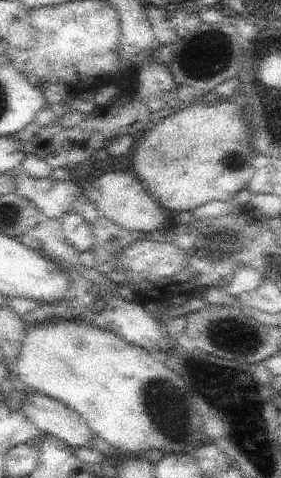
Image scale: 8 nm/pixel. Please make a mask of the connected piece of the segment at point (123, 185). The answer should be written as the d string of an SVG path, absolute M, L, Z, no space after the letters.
M133 169L122 172L106 172L93 180L91 185L84 183L83 189L108 218L126 230L154 232L172 222L170 211L161 205L161 202L147 189L145 183Z

